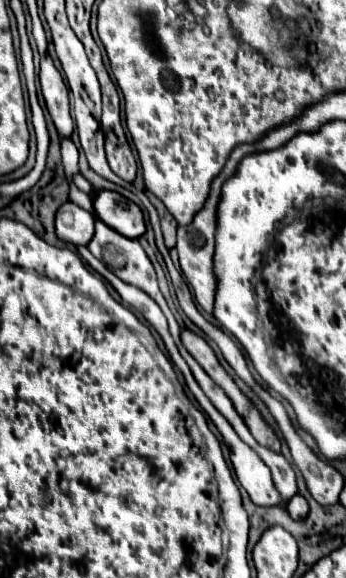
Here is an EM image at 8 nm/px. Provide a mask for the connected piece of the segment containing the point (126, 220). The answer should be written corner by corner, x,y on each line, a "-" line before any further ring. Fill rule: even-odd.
97,191
93,199
93,207
95,207
97,219
107,223
111,229
119,231
121,235
137,239
145,233
141,209
133,201
127,201
125,197
121,197
119,193

